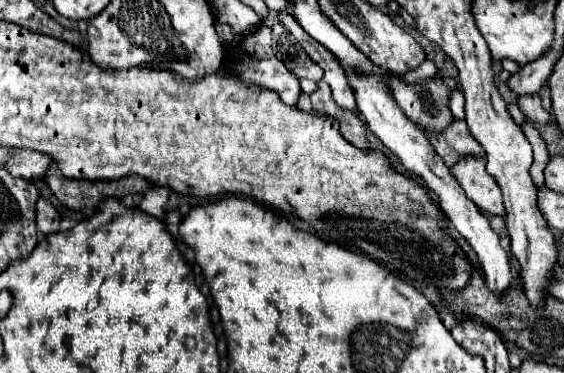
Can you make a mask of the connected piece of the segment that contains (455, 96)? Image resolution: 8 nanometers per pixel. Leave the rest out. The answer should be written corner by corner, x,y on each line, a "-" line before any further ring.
452,91
450,93
448,105
450,105
450,111
454,113
456,119
464,119
464,99
462,99
462,93
460,91

